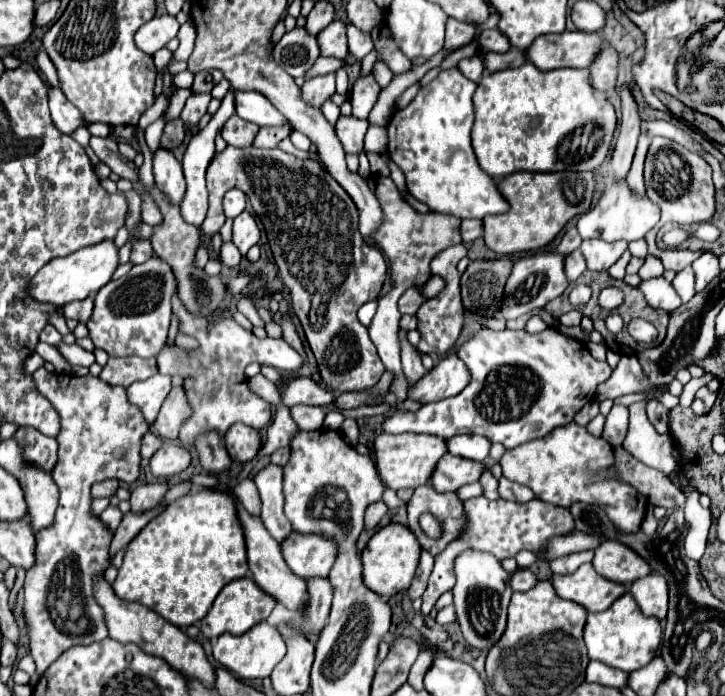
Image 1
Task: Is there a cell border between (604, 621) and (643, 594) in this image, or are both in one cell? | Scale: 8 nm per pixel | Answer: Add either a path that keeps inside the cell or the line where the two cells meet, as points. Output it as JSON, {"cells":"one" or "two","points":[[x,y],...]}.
{"cells":"two","points":[[627,591],[634,597],[634,600],[638,603],[640,610],[642,610],[642,612],[645,615],[654,616],[654,618],[657,618],[660,621]]}

